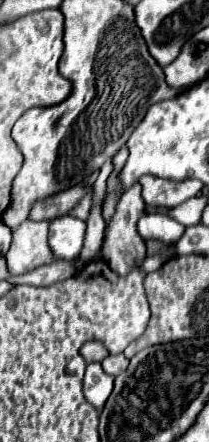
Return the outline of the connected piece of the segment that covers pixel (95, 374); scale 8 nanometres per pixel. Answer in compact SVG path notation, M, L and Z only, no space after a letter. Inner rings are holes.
M91 362L87 366L83 386L85 386L85 394L87 394L89 402L95 404L97 410L101 410L105 400L109 398L109 394L113 390L113 378L103 372L101 362Z

